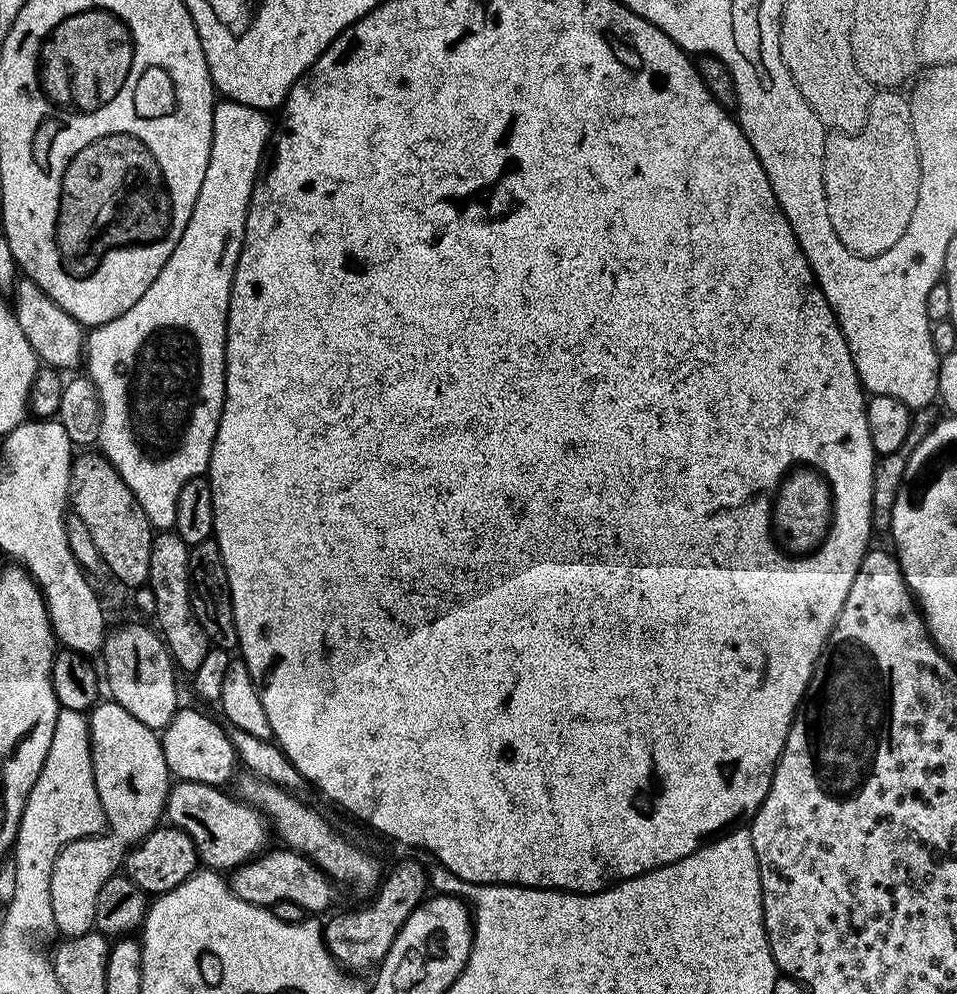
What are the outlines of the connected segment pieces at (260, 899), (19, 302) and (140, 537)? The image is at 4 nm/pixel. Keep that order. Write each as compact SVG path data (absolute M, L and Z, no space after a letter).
M291 850L285 851L285 856L280 852L265 851L263 854L256 856L255 859L249 860L248 863L241 865L235 869L230 876L230 887L232 893L238 898L242 898L251 904L259 904L261 906L271 906L280 900L286 902L298 902L298 906L302 906L305 913L320 914L316 912L324 912L332 904L332 899L336 896L337 885L332 877L327 876L313 860L303 856L301 852Z
M27 278L17 279L10 293L10 304L16 313L18 326L22 326L22 334L26 334L26 342L30 342L30 350L34 350L41 365L57 370L76 368L79 364L81 367L86 356L85 325L66 314L62 306L55 304L34 281Z
M93 450L73 459L68 502L71 511L76 512L90 530L90 537L106 562L111 578L121 580L128 590L147 585L154 535L152 523L150 518L146 518L146 510L138 506L130 486L122 480L122 474L118 474L118 470L114 470L111 462L99 451Z

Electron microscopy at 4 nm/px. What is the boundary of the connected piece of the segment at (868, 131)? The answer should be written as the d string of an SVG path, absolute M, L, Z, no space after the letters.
M896 90L873 91L870 102L870 118L861 132L837 132L825 139L828 147L828 164L825 173L828 190L828 209L832 215L835 232L840 234L842 246L848 244L855 253L882 254L898 242L905 221L916 202L917 183L920 180L920 145L912 129L912 106Z

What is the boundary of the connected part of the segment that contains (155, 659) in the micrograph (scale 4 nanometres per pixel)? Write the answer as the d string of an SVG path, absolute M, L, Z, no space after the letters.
M124 624L121 628L116 628L112 633L110 632L103 637L105 640L102 672L106 677L107 695L109 692L112 695L109 697L115 704L122 706L122 710L130 710L130 714L134 714L134 718L138 718L138 722L142 722L142 726L153 730L163 730L174 718L178 707L178 701L176 701L176 676L178 677L178 672L172 663L168 647L165 646L159 631L152 629L151 632L144 624Z

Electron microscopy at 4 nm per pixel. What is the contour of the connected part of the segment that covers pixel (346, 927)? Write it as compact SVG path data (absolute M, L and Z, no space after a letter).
M420 860L398 861L389 872L387 869L386 875L381 879L374 895L367 901L369 904L365 908L360 908L357 912L340 912L329 924L325 923L323 925L324 945L328 947L328 952L334 957L341 969L347 970L349 973L364 974L360 972L366 971L367 968L369 970L375 969L380 961L386 958L394 938L398 938L398 930L402 930L402 926L406 922L406 918L410 918L410 914L414 914L414 910L426 899L429 892L430 885L426 864L423 864Z

